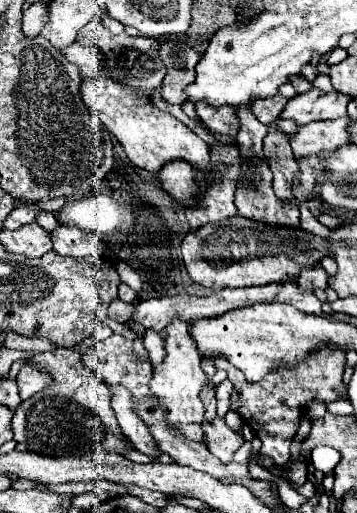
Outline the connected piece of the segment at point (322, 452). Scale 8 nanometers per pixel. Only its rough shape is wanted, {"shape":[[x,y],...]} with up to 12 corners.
{"shape":[[317,446],[311,464],[323,476],[335,472],[341,452],[333,446]]}

